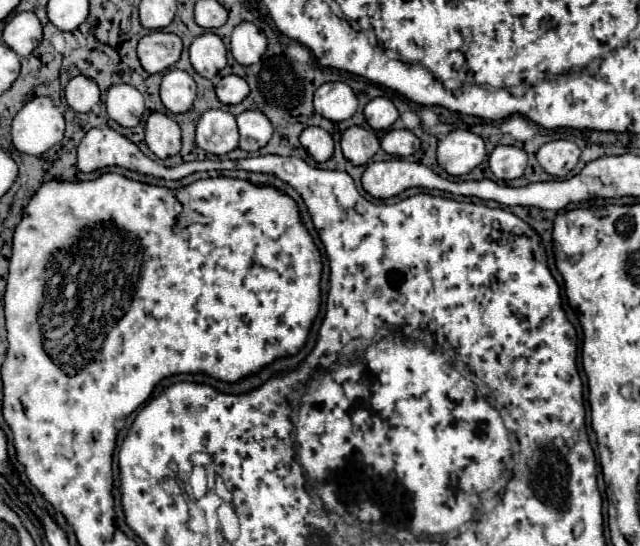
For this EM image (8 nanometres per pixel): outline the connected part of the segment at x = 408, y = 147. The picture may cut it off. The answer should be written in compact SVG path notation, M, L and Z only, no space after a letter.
M391 129L385 133L385 137L381 139L381 149L389 155L397 155L397 157L409 157L415 151L419 151L419 139L407 131L407 129Z

